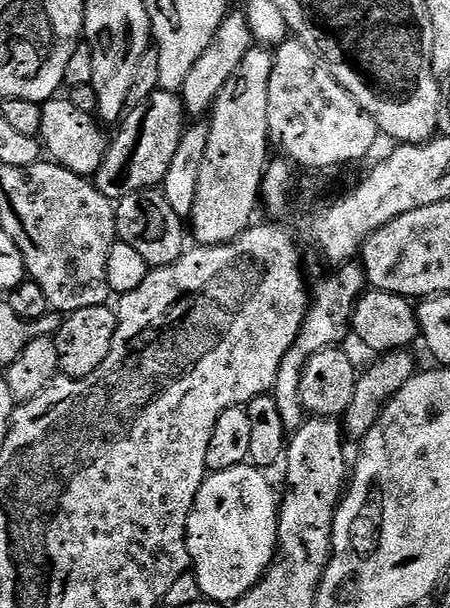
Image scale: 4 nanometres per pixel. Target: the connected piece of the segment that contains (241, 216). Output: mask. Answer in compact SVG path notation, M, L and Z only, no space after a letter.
M252 46L209 109L209 140L205 142L205 158L201 158L201 171L197 174L197 198L193 198L193 210L189 217L189 232L195 235L196 245L228 244L246 228L252 227L255 203L260 203L263 175L269 163L269 78L272 70L272 53L266 47Z

